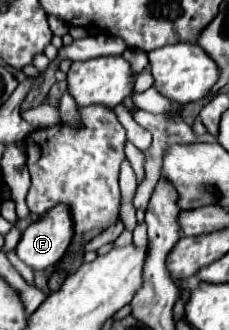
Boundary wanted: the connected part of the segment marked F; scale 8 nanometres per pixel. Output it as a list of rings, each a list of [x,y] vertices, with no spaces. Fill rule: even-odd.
[[[58,203],[58,207],[38,217],[16,245],[16,255],[32,269],[46,271],[58,263],[74,237],[74,223],[70,223],[70,211]]]

